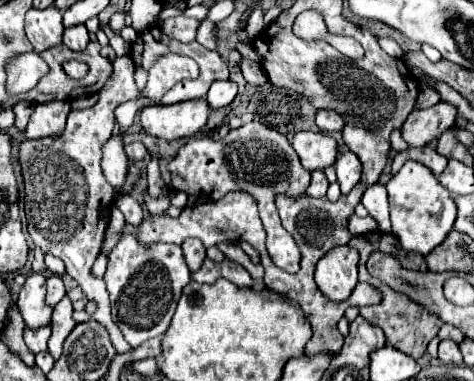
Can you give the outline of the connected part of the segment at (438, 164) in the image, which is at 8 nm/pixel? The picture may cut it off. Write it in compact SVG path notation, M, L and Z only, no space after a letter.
M418 147L418 149L406 149L406 151L396 153L396 157L392 161L392 173L396 173L408 159L424 163L428 169L432 169L434 175L440 175L446 169L446 165L448 165L448 161L442 155L438 155L436 149L432 149L432 147Z

